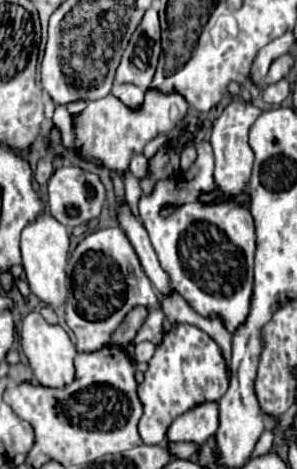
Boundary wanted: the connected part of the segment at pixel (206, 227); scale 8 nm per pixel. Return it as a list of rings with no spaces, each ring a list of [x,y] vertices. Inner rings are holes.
[[[202,141],[196,145],[198,157],[194,161],[194,165],[188,171],[182,171],[180,177],[170,177],[164,181],[158,181],[154,191],[150,195],[142,195],[138,201],[138,211],[140,211],[140,219],[150,235],[152,247],[162,263],[162,267],[166,267],[166,273],[170,275],[170,279],[174,279],[174,287],[178,287],[178,293],[186,299],[186,303],[200,313],[206,319],[212,317],[220,317],[224,327],[230,333],[236,333],[238,327],[242,327],[248,319],[250,313],[250,301],[252,301],[252,293],[254,293],[254,275],[252,275],[252,267],[254,267],[254,223],[252,223],[252,215],[246,207],[240,207],[234,201],[228,199],[220,199],[216,203],[204,203],[200,197],[204,193],[216,193],[216,183],[214,183],[214,155],[212,155],[212,147],[208,141]],[[164,207],[174,207],[170,215],[162,215],[160,211]]]

